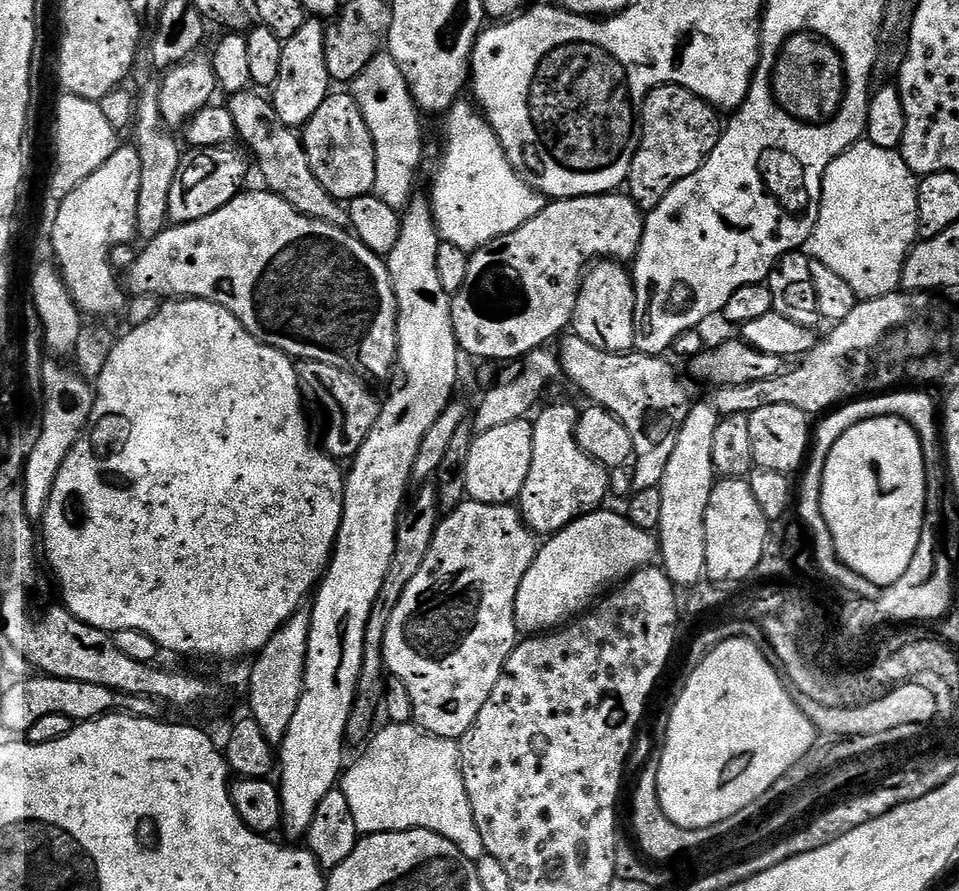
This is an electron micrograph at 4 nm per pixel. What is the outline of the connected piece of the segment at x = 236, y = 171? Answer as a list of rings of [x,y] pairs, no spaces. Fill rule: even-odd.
[[[232,146],[193,148],[185,151],[181,155],[178,172],[174,175],[174,182],[170,187],[169,221],[172,224],[198,222],[198,218],[206,218],[206,214],[222,210],[226,202],[239,196],[245,187],[244,179],[248,176],[248,168],[250,172],[249,157],[245,153],[244,156],[240,152],[235,152]]]

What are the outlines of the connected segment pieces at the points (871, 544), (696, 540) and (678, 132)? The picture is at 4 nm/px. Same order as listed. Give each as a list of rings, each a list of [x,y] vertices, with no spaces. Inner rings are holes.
[[[883,416],[858,422],[858,426],[850,426],[850,430],[834,442],[834,450],[830,450],[830,458],[826,458],[819,515],[824,516],[826,526],[830,526],[837,560],[854,570],[854,574],[862,574],[869,585],[876,587],[877,584],[877,589],[883,590],[906,574],[926,526],[924,513],[929,503],[928,475],[924,469],[920,439],[905,420]]]
[[[693,403],[682,430],[678,430],[678,442],[674,442],[674,454],[666,462],[666,474],[662,474],[662,522],[658,529],[658,560],[664,573],[672,579],[677,589],[687,590],[699,584],[706,576],[706,506],[710,502],[712,485],[718,477],[712,453],[714,430],[722,419],[715,403]]]
[[[663,84],[648,93],[640,107],[638,143],[626,181],[627,195],[639,208],[656,208],[674,185],[682,178],[690,178],[690,174],[704,165],[704,159],[720,141],[722,120],[719,118],[711,104],[677,84]]]

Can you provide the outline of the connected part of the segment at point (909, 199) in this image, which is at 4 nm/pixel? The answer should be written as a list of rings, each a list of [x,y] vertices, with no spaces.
[[[864,138],[830,162],[822,182],[818,222],[810,234],[806,252],[811,259],[822,262],[822,266],[844,279],[853,288],[857,300],[882,298],[882,294],[890,294],[901,287],[904,263],[919,235],[918,177],[906,166],[897,149],[874,146]]]

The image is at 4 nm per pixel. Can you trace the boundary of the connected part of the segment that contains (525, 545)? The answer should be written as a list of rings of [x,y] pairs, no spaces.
[[[465,499],[452,512],[447,513],[441,519],[434,533],[434,542],[430,542],[430,554],[426,554],[426,562],[418,569],[418,574],[406,586],[402,598],[398,598],[398,606],[394,606],[394,614],[390,614],[390,626],[386,626],[386,638],[384,639],[384,666],[390,673],[391,679],[400,680],[402,686],[406,686],[406,694],[410,694],[410,702],[414,702],[413,721],[422,732],[429,732],[432,736],[455,740],[459,742],[474,726],[482,706],[486,706],[486,698],[490,698],[490,690],[498,686],[498,678],[510,658],[510,654],[516,649],[518,633],[516,631],[516,599],[518,598],[518,586],[522,586],[522,578],[526,578],[526,570],[534,562],[538,551],[538,536],[528,527],[524,517],[520,515],[519,507],[512,504],[487,504],[477,500]]]

